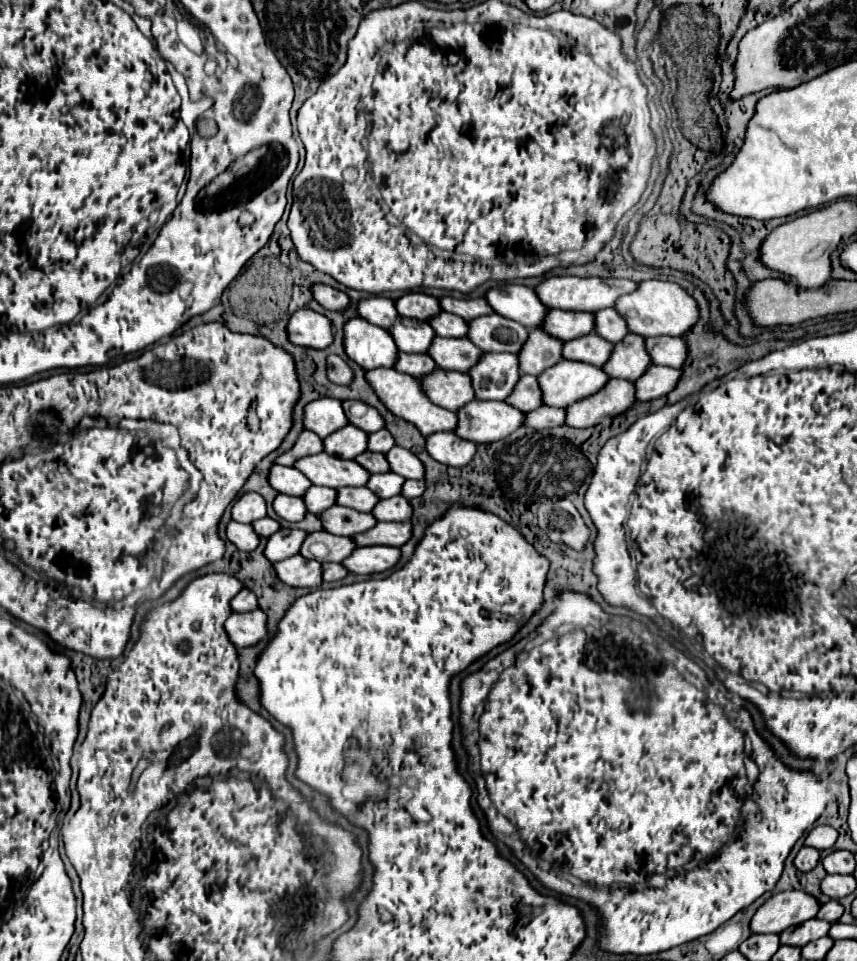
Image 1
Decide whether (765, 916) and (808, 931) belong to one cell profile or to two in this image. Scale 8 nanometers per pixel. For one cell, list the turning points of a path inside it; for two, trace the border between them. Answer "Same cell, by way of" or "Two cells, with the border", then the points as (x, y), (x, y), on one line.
Two cells, with the border (779, 934), (782, 933), (782, 931), (788, 929), (788, 927), (800, 925), (800, 923), (804, 923), (804, 921), (808, 921), (808, 919), (817, 918)

